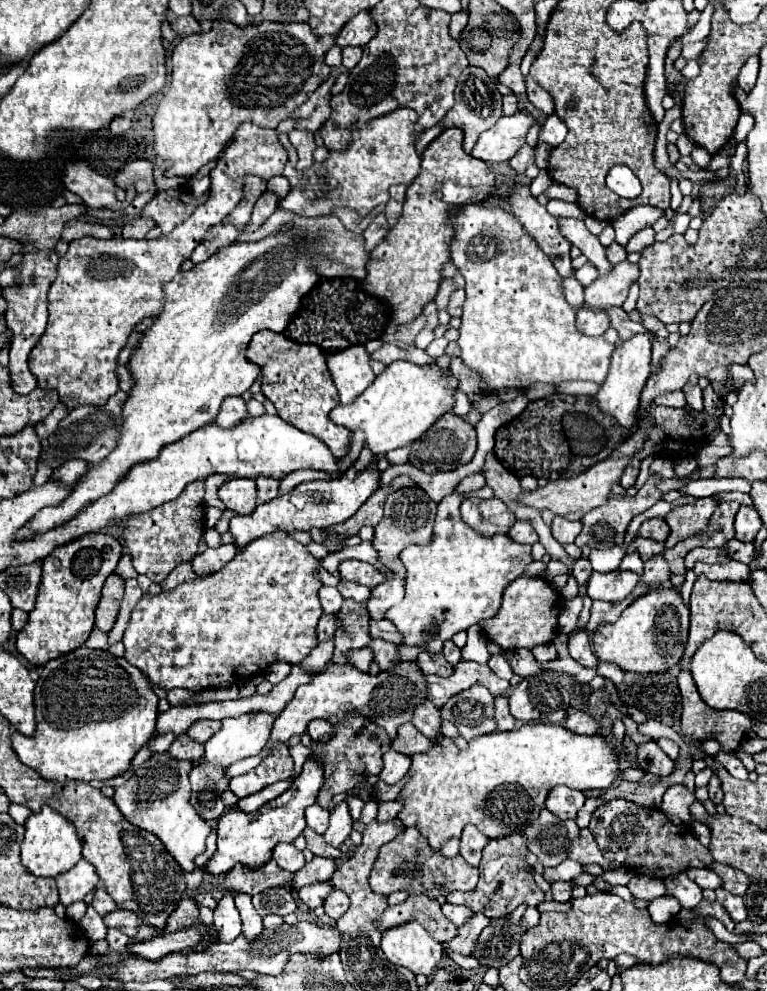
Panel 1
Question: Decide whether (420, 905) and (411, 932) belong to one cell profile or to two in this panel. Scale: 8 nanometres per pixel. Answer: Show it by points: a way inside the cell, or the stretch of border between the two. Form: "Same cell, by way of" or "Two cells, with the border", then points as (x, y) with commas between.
Two cells, with the border (382, 933), (385, 930), (390, 930), (392, 927), (417, 921), (437, 942), (444, 945)

